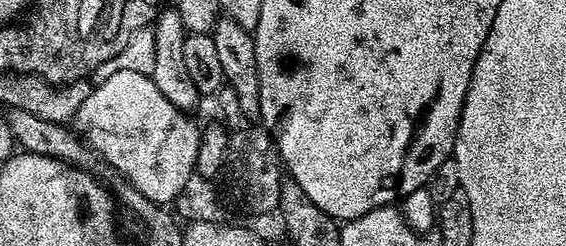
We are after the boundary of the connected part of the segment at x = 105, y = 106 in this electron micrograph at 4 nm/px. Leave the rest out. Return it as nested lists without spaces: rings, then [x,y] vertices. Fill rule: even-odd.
[[[117,70],[109,74],[105,82],[92,87],[89,98],[85,98],[85,102],[81,102],[81,110],[77,110],[73,128],[104,165],[124,176],[138,192],[149,198],[151,204],[171,206],[175,199],[178,201],[182,197],[183,188],[194,173],[197,162],[201,128],[187,119],[191,119],[188,113],[173,106],[161,90],[157,90],[148,73]]]

